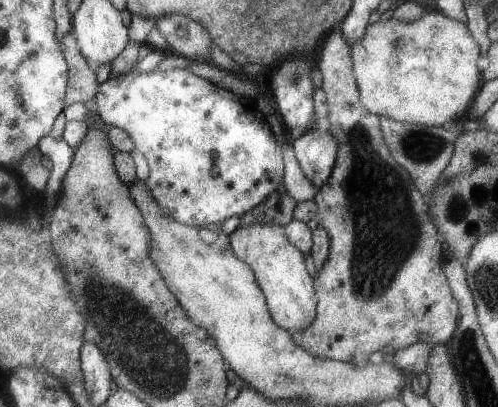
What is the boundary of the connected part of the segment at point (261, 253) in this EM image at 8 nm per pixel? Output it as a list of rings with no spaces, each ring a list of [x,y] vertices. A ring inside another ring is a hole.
[[[255,222],[245,228],[238,227],[229,235],[229,239],[235,254],[254,271],[274,321],[291,333],[310,326],[317,317],[317,288],[313,288],[313,278],[305,268],[303,254],[289,242],[285,227],[281,224]]]

